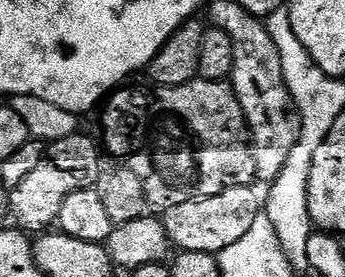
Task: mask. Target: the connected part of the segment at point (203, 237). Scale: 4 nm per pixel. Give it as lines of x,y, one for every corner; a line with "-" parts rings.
263,184
231,186
217,196
194,198
185,204
169,208
162,215
161,221
172,243
180,251
205,252
219,256
249,232
258,214
265,210
267,192
268,187

